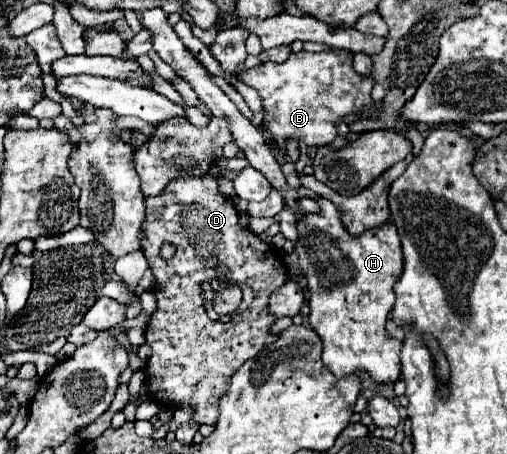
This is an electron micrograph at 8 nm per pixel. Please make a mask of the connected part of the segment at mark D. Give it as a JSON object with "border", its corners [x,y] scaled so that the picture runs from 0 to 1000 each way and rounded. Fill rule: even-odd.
{"border":[[[353,385],[325,412],[325,421],[318,421],[318,430],[294,434],[278,509],[282,509],[278,553],[286,557],[290,579],[306,606],[302,645],[310,650],[310,685],[298,694],[298,707],[286,725],[290,760],[302,769],[302,782],[290,795],[290,852],[294,852],[298,879],[302,883],[310,879],[318,888],[337,888],[337,892],[377,888],[385,896],[381,927],[424,936],[432,919],[432,879],[452,861],[456,826],[487,791],[499,791],[503,782],[511,782],[519,764],[527,764],[546,747],[546,738],[531,729],[535,716],[542,716],[546,707],[546,698],[531,689],[531,654],[566,615],[566,588],[535,540],[519,535],[491,504],[475,504],[471,469],[460,443],[432,425],[428,394],[420,394],[416,385],[389,385],[389,390]],[[321,535],[333,535],[345,544],[345,562],[329,575],[314,566]],[[432,575],[448,579],[452,588],[471,588],[475,623],[503,623],[503,659],[495,676],[479,689],[460,694],[444,711],[412,703],[408,681],[400,676],[400,650],[396,650],[400,619],[428,610],[424,593]]]}

